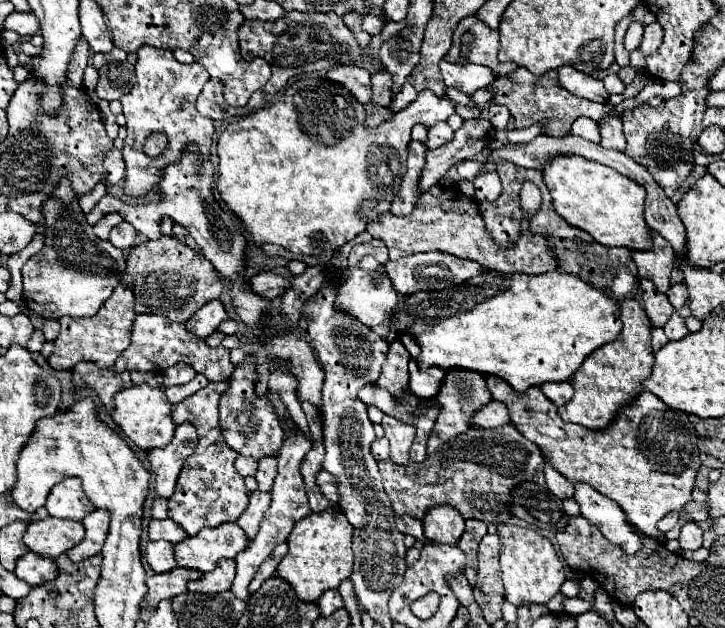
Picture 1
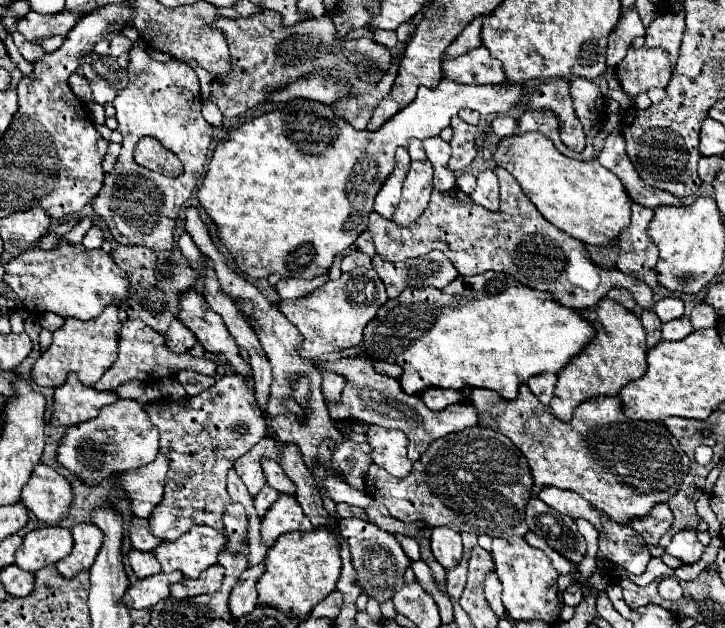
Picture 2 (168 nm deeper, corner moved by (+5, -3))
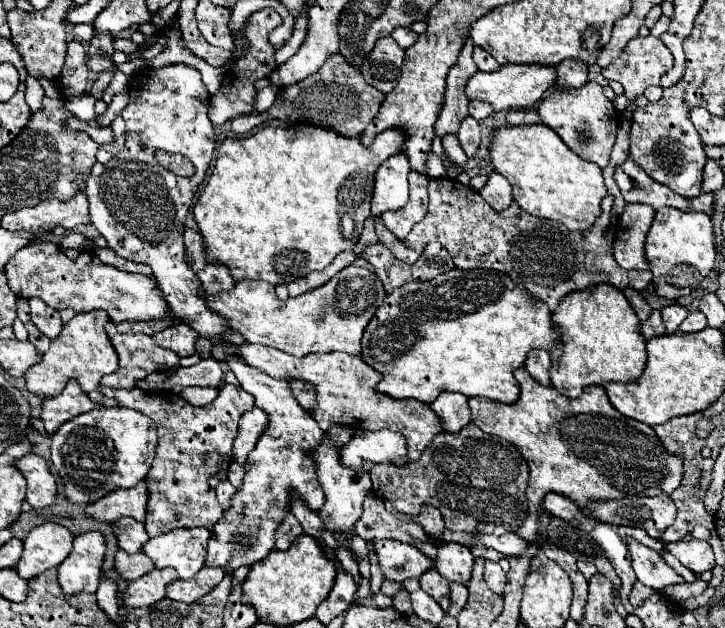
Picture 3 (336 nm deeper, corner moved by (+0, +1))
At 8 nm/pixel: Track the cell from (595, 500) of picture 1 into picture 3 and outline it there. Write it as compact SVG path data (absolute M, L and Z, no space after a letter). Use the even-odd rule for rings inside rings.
M626 538L626 546L632 554L632 568L644 586L662 590L664 586L684 582L652 548L646 548L634 538Z

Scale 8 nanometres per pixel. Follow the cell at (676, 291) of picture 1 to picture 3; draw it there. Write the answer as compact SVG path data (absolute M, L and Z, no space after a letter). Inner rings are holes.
M678 302L666 306L666 308L662 310L662 320L664 320L666 332L676 332L678 326L680 326L680 322L682 322L686 316L688 316L686 306L682 306L682 304L678 304Z

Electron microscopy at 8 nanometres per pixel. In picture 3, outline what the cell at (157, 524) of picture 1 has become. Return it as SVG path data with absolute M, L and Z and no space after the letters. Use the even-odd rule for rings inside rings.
M122 518L122 520L114 522L114 534L118 538L118 546L122 550L126 550L128 554L142 552L142 546L150 538L144 524L134 518Z

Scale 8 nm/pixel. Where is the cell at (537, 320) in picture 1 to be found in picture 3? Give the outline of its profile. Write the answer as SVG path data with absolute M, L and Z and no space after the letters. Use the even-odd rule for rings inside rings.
M454 268L434 280L410 282L390 292L364 332L362 358L384 376L376 388L394 398L416 398L432 404L440 392L448 390L468 398L484 396L512 404L520 396L514 370L524 366L530 350L552 350L558 344L560 332L552 324L552 312L546 302L536 300L526 288L514 284L508 274L498 270Z

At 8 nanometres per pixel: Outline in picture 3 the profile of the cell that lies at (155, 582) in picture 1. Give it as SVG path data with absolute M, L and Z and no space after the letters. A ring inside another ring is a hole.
M156 568L146 576L134 582L128 582L128 588L122 594L122 600L126 606L132 606L132 608L152 606L154 602L166 596L166 586L176 578L178 574L174 572L174 568Z

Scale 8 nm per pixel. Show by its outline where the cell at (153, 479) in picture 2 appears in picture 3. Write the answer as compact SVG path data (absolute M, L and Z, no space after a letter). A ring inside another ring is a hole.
M140 480L134 488L116 488L104 498L90 504L86 510L98 520L116 522L124 516L132 516L140 522L144 522L146 516L146 504L148 504L148 480Z

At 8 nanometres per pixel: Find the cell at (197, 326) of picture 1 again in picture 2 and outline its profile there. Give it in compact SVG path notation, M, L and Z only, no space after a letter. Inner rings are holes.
M177 318L171 322L169 326L169 332L165 334L165 344L171 352L177 352L177 354L183 354L183 352L189 352L195 344L197 344L197 338L195 334L183 326Z

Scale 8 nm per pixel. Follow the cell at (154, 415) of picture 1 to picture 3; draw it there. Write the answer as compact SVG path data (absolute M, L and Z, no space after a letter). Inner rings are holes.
M124 406L90 410L66 422L52 436L52 464L62 476L70 502L94 502L114 488L130 488L146 478L158 444L156 424Z

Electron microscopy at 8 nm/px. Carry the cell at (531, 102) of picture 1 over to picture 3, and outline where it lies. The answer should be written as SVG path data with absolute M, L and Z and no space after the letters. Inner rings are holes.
M564 60L558 66L558 80L556 86L558 88L574 88L574 86L582 86L588 78L586 78L588 66L580 60Z

